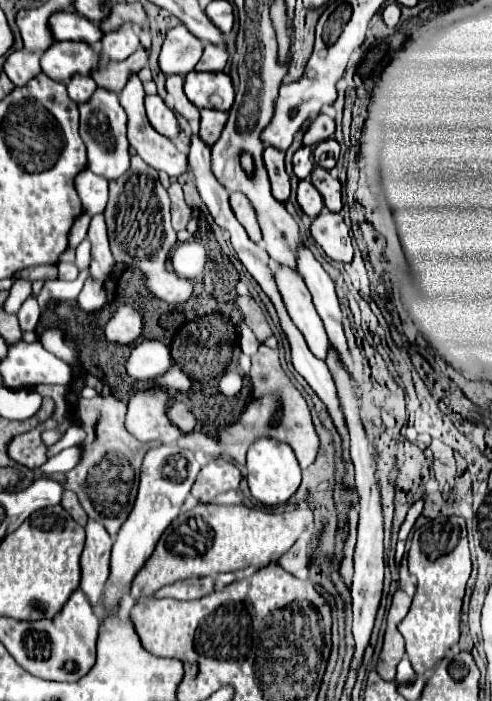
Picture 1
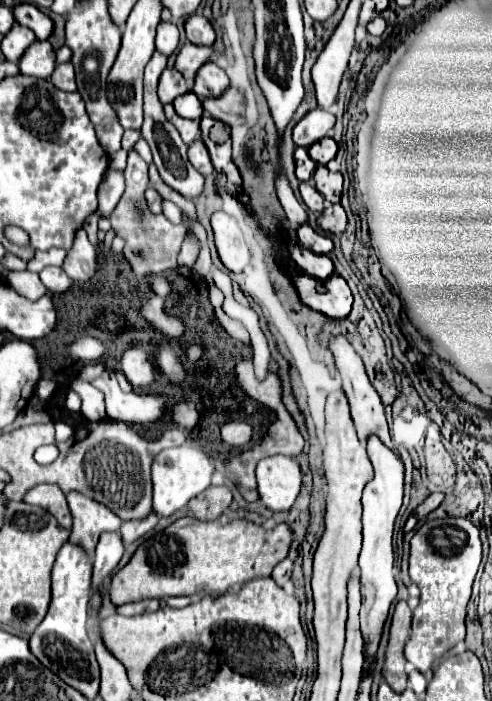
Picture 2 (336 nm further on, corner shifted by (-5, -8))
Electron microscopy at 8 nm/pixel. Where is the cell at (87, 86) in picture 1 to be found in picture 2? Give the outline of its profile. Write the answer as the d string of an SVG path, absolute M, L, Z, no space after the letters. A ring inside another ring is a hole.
M62 63L56 67L56 71L52 73L50 81L62 89L62 91L76 91L76 81L74 81L74 71L70 63Z

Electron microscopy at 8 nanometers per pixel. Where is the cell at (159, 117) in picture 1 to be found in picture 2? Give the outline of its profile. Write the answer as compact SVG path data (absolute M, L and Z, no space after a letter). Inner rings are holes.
M158 51L154 53L152 61L146 65L146 73L144 73L144 125L142 125L142 139L146 139L146 143L152 149L154 155L154 163L158 167L160 177L178 193L182 193L184 197L196 197L202 193L202 185L204 185L204 177L192 167L192 163L188 161L188 145L180 139L180 133L176 131L176 127L172 127L172 123L168 123L162 103L156 95L156 85L158 85L158 77L166 67L166 57L160 55Z

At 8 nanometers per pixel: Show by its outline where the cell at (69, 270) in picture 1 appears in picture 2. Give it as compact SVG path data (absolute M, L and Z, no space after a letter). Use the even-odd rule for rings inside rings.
M46 267L40 273L40 279L50 293L64 293L72 287L72 279L68 279L68 275L64 275L60 267Z

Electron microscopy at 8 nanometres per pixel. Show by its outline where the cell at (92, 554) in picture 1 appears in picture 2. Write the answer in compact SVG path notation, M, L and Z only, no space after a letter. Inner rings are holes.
M70 493L68 505L74 517L70 541L80 543L80 547L88 553L96 549L102 531L118 531L122 525L122 521L108 507L84 497L82 493Z

